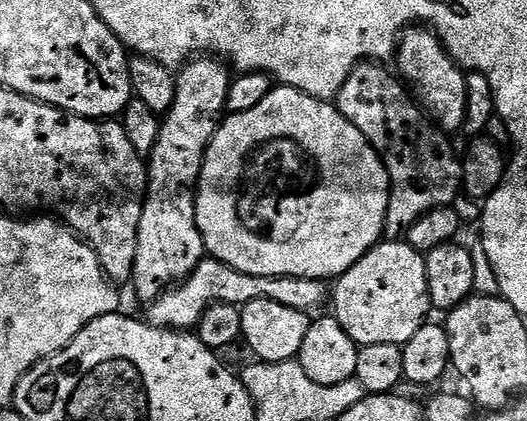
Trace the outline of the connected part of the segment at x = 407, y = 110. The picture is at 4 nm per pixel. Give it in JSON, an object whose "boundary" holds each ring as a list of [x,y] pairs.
{"boundary":[[[383,63],[358,65],[341,87],[337,108],[342,117],[349,119],[349,123],[353,123],[353,127],[357,127],[361,135],[365,135],[365,139],[379,152],[379,158],[387,168],[391,180],[391,194],[383,231],[386,240],[398,241],[406,238],[409,227],[413,227],[413,223],[417,223],[421,215],[437,207],[454,206],[455,198],[460,196],[463,188],[463,162],[460,154],[455,154],[455,149],[451,146],[452,138],[419,108],[406,84],[392,70],[391,74],[387,67]]]}

